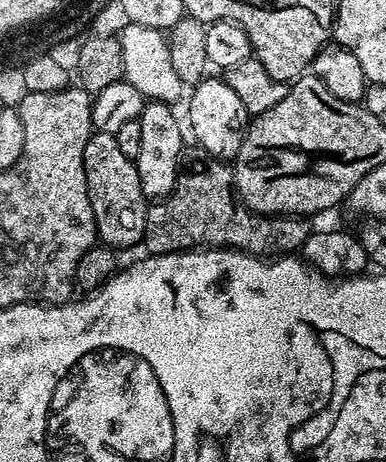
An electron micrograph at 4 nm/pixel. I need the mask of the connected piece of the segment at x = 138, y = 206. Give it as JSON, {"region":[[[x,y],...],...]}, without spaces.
{"region":[[[94,131],[85,147],[85,177],[95,214],[97,234],[102,245],[114,250],[133,248],[145,239],[147,197],[134,160],[119,150],[116,135]]]}

